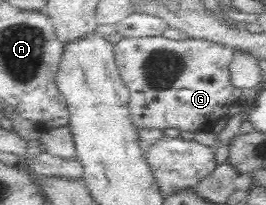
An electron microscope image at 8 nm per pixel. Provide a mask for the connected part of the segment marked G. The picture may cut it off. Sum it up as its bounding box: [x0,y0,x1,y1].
[113,35,236,132]

